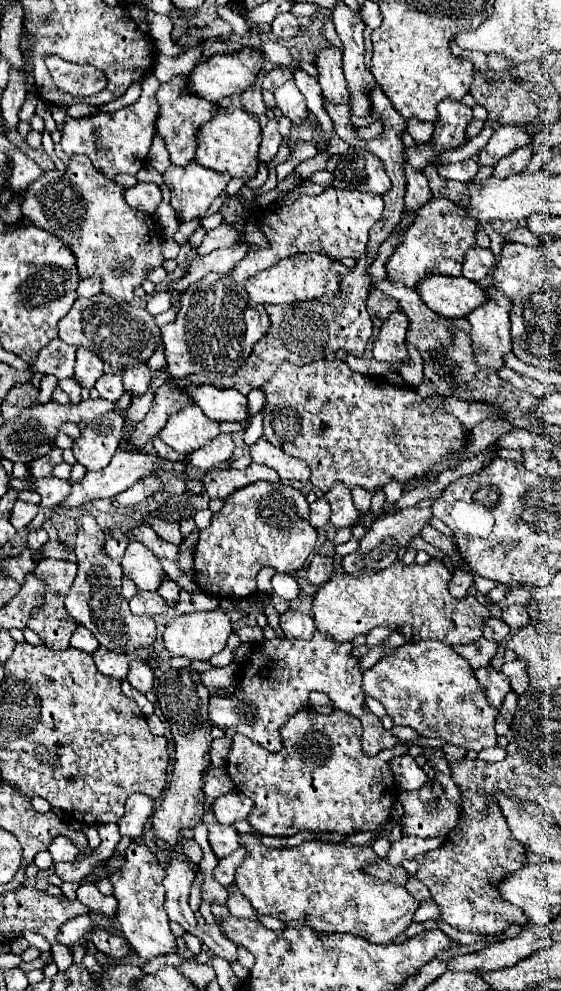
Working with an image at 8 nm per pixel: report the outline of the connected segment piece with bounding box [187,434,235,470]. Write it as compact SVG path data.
M219 434L215 440L211 440L211 444L191 452L187 456L187 462L193 466L199 466L201 470L213 470L215 466L219 466L221 462L227 462L233 454L233 440L229 434Z

